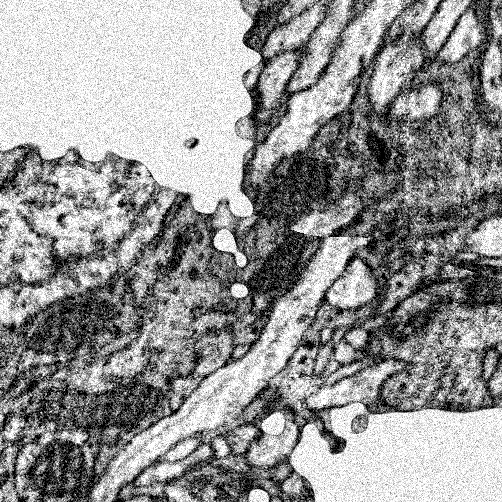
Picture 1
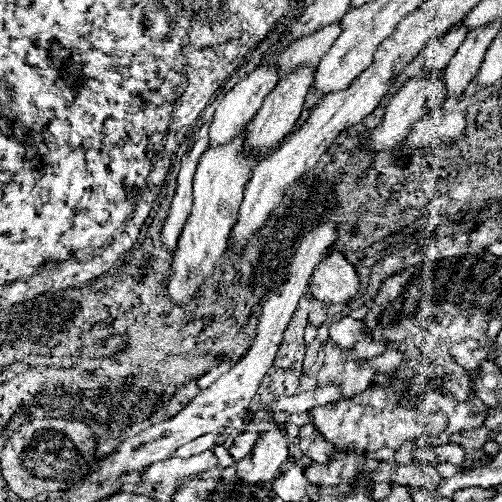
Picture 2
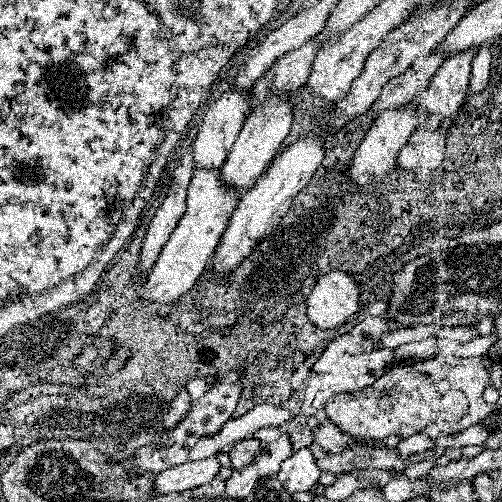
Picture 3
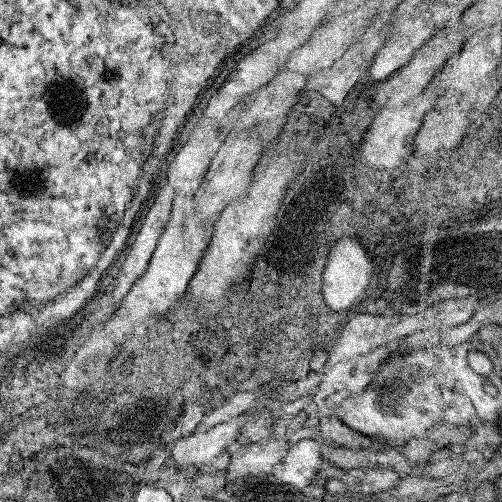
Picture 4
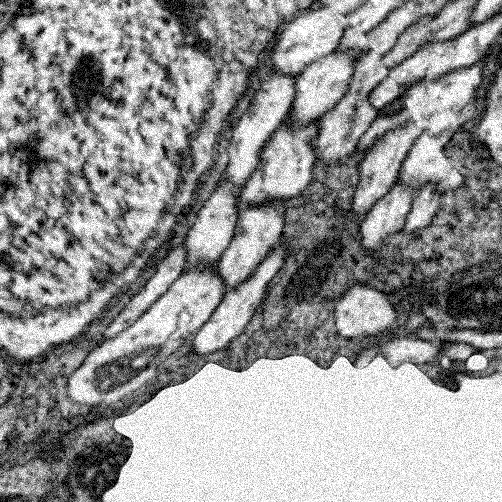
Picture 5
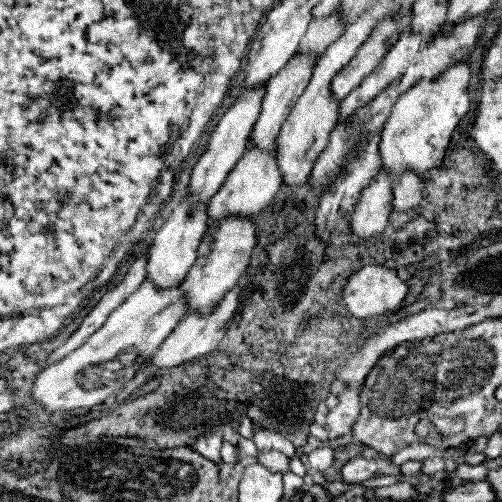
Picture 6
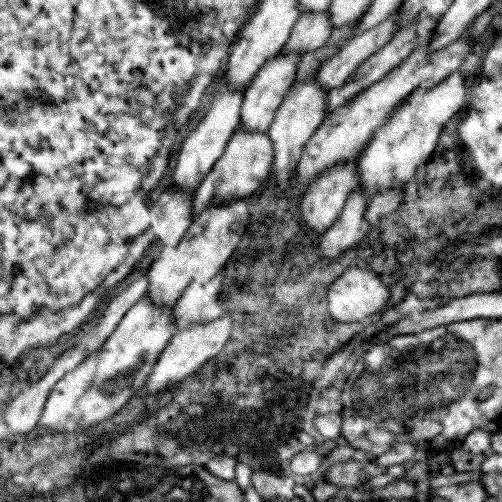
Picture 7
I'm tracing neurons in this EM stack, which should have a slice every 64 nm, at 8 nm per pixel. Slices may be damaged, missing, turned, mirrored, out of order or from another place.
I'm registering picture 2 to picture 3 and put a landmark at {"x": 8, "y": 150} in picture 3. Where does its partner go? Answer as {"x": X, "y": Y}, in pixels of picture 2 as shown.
{"x": 20, "y": 139}

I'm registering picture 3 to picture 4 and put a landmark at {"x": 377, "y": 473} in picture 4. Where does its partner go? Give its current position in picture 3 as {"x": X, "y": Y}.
{"x": 367, "y": 479}

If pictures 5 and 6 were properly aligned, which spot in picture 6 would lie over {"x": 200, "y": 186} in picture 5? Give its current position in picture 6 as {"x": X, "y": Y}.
{"x": 179, "y": 173}

